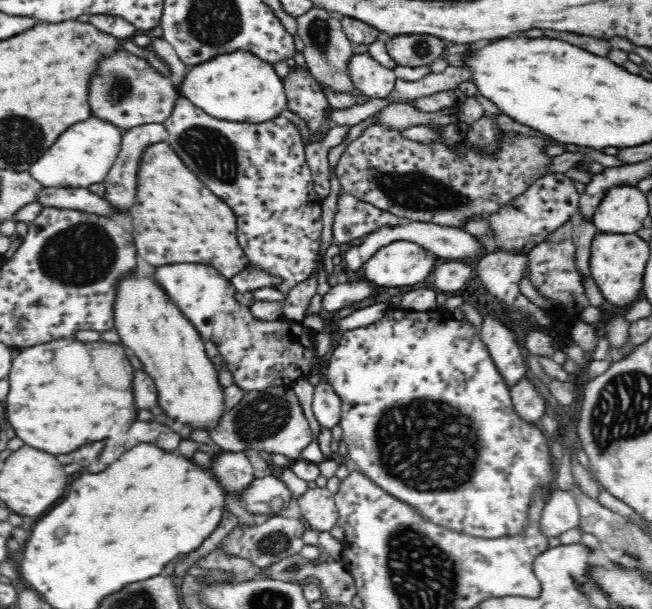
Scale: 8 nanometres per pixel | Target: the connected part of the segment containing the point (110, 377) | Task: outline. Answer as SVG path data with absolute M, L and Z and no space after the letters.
M70 336L26 347L13 357L7 377L10 383L10 394L5 401L8 420L18 438L28 446L46 450L54 456L70 454L90 442L106 440L112 432L118 434L128 430L130 422L136 422L138 408L134 404L134 370L126 349L120 343L103 339L82 342Z

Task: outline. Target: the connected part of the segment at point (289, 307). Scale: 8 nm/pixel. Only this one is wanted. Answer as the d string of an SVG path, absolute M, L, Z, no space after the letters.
M318 254L316 257L316 266L314 272L303 280L300 284L296 283L288 292L286 298L282 301L284 309L284 318L298 321L304 320L309 314L310 302L312 297L318 294L318 277L321 268L324 268L324 255Z

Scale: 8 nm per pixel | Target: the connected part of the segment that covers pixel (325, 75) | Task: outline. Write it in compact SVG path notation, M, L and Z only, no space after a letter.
M315 7L296 18L300 39L304 43L305 66L323 90L338 95L352 95L356 90L350 75L350 58L354 56L354 44L347 38L338 17Z

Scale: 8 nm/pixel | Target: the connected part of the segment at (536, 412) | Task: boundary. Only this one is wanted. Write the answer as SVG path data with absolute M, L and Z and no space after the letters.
M524 376L511 386L512 403L522 419L538 423L546 416L546 400L532 382Z

